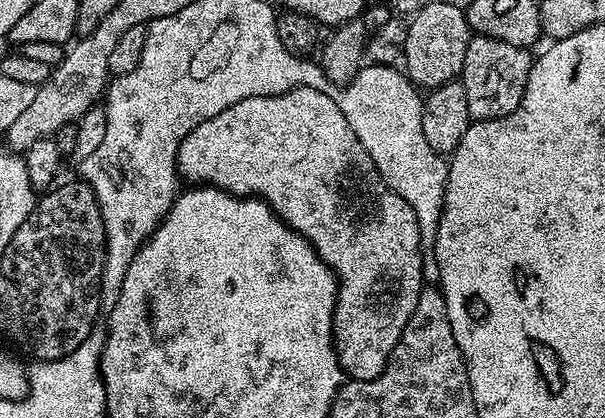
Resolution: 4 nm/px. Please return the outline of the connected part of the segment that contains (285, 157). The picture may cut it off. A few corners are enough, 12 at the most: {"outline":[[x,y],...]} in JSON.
{"outline":[[335,97],[247,98],[180,142],[188,184],[260,198],[338,283],[351,381],[425,289],[414,208]]}

